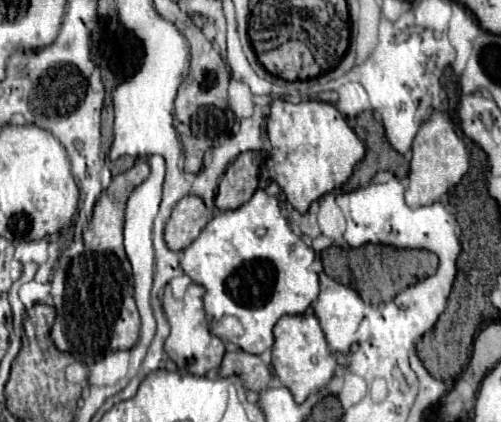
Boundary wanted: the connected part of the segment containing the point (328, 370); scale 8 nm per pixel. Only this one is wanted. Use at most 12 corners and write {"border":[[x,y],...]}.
{"border":[[282,315],[272,367],[296,403],[338,367],[316,315]]}

